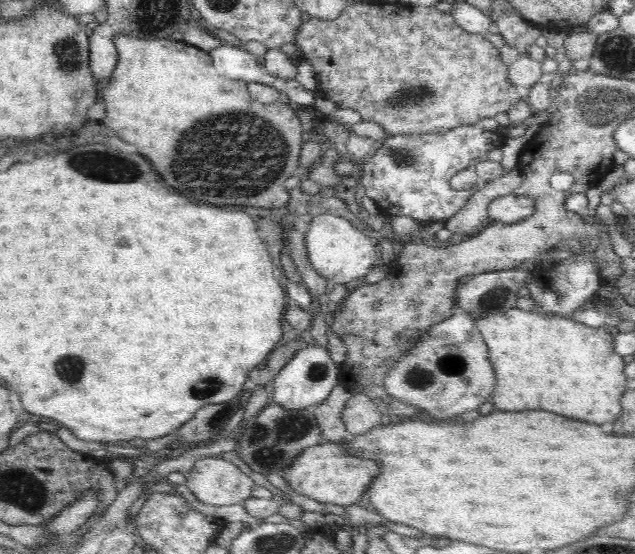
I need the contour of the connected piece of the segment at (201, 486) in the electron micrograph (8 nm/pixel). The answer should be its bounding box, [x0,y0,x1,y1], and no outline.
[185,457,253,505]

